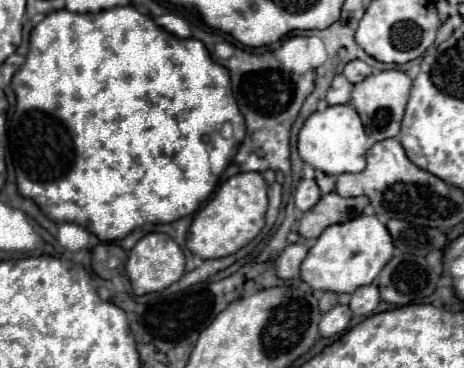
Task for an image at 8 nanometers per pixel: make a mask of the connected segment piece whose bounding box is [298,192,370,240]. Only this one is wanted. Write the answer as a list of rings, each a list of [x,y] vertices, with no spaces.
[[[330,192],[324,194],[320,198],[320,202],[304,212],[304,216],[300,218],[300,226],[298,232],[300,236],[304,236],[306,240],[314,240],[318,238],[324,228],[328,228],[330,224],[338,224],[338,222],[346,222],[350,218],[360,216],[366,206],[370,204],[370,200],[366,196],[352,196],[352,198],[342,198],[338,192]]]

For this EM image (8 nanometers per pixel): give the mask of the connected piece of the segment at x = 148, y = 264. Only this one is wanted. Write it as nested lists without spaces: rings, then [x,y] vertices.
[[[158,232],[146,234],[130,250],[128,260],[126,260],[126,274],[130,278],[130,284],[132,284],[132,290],[134,290],[136,296],[164,290],[164,288],[168,288],[170,284],[174,284],[176,280],[182,278],[182,274],[184,274],[184,254],[182,254],[180,246],[170,236],[158,234]]]

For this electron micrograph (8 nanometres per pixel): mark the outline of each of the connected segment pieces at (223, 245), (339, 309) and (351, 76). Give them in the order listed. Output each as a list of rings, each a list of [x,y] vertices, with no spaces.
[[[246,172],[228,178],[216,190],[212,200],[194,216],[186,236],[188,250],[200,258],[224,258],[244,248],[264,228],[264,214],[268,208],[266,192],[268,186],[258,172]]]
[[[334,306],[332,310],[328,310],[326,314],[322,314],[322,320],[320,320],[320,334],[322,336],[338,336],[342,332],[346,332],[348,324],[350,324],[350,308],[348,306]]]
[[[352,60],[352,62],[346,64],[346,68],[344,68],[342,74],[344,74],[352,84],[356,84],[356,82],[362,82],[366,76],[370,76],[370,74],[372,74],[372,68],[370,68],[366,62],[362,62],[362,60]]]

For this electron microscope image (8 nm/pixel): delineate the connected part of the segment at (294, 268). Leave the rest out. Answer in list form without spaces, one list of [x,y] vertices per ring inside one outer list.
[[[296,242],[296,244],[286,246],[284,252],[276,260],[276,272],[278,272],[278,276],[284,278],[284,280],[286,278],[296,278],[298,272],[300,272],[302,262],[306,258],[306,254],[308,254],[308,246],[306,244]]]

